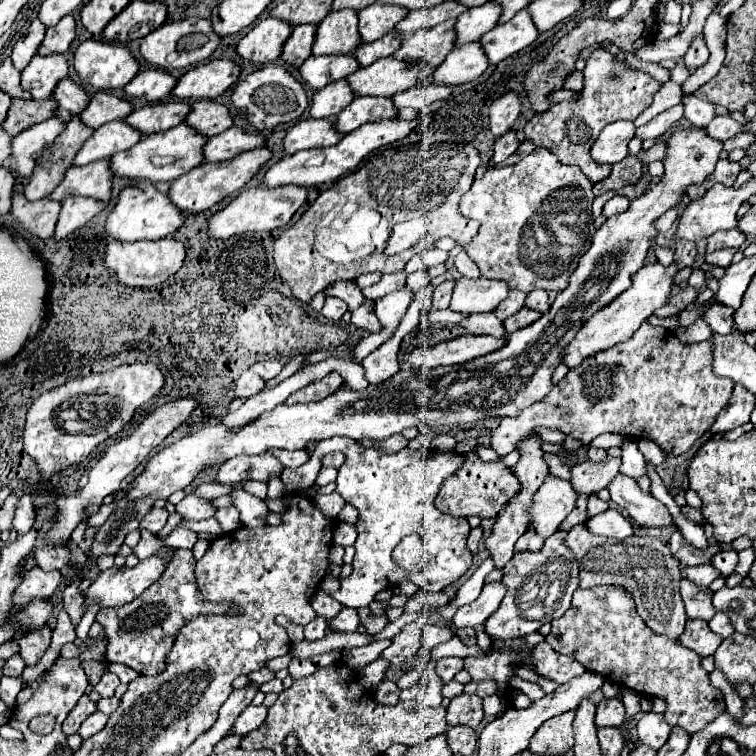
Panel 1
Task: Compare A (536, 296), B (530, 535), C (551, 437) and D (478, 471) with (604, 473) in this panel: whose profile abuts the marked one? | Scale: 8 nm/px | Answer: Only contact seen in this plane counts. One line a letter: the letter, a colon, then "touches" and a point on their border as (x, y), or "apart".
A: apart
B: apart
C: apart
D: apart

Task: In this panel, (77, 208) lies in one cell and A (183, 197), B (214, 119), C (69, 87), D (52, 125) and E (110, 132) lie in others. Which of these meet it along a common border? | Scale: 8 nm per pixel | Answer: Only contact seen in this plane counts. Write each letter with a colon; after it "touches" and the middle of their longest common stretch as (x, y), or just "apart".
A: apart
B: apart
C: apart
D: apart
E: apart

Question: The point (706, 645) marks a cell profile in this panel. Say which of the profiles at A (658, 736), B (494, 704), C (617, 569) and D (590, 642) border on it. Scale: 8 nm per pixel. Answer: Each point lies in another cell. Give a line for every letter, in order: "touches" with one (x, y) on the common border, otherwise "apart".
A: apart
B: apart
C: touches (682, 629)
D: touches (690, 649)

